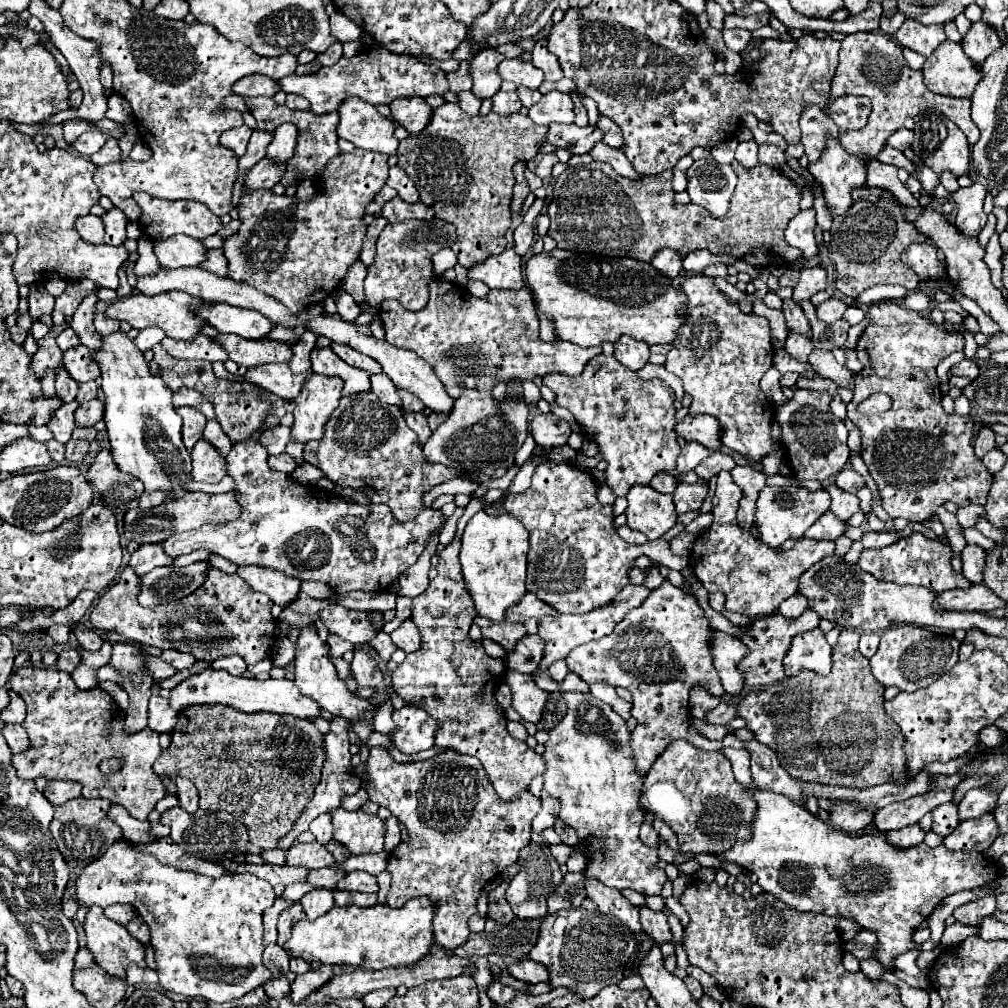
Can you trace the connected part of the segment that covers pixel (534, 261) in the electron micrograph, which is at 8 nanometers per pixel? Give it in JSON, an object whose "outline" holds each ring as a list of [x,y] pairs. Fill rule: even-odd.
{"outline":[[[559,248],[551,250],[551,252],[535,254],[527,260],[527,264],[525,264],[525,286],[531,290],[535,310],[553,318],[555,336],[559,340],[569,340],[569,342],[579,344],[579,346],[601,346],[603,342],[617,342],[617,338],[623,336],[623,334],[627,334],[631,338],[637,338],[637,340],[645,340],[647,344],[671,344],[677,330],[679,330],[679,326],[683,324],[685,302],[687,302],[681,288],[671,288],[671,280],[667,280],[663,274],[659,276],[659,272],[651,264],[639,262],[635,258],[613,258],[613,256],[603,256],[603,254],[581,254],[581,252],[569,252],[569,250],[559,250]]]}

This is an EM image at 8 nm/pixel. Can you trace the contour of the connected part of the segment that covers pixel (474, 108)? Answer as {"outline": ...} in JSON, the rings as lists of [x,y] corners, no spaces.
{"outline":[[[461,92],[457,96],[459,96],[461,110],[465,110],[465,114],[469,114],[469,116],[477,116],[479,106],[481,106],[481,100],[473,92]]]}

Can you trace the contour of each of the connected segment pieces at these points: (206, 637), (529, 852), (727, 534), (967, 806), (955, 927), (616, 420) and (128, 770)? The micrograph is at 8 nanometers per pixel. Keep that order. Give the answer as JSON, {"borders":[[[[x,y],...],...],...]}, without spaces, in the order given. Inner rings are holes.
{"borders":[[[[209,566],[203,586],[199,586],[187,598],[181,598],[181,602],[171,602],[171,606],[143,608],[137,602],[137,592],[137,574],[131,568],[123,568],[119,580],[97,600],[95,608],[91,610],[91,626],[103,632],[113,630],[135,644],[187,652],[203,662],[237,654],[247,664],[255,664],[271,654],[277,634],[277,624],[271,616],[273,602],[269,602],[267,594],[253,592],[237,574],[225,574],[223,570]]],[[[529,842],[525,848],[521,848],[517,864],[519,864],[519,872],[509,882],[507,900],[519,918],[527,918],[527,920],[543,918],[545,914],[548,914],[547,898],[549,898],[549,894],[553,894],[553,890],[557,890],[557,886],[561,884],[561,878],[563,878],[559,864],[553,858],[553,854],[549,852],[549,846],[541,846],[535,842]]],[[[729,472],[717,474],[715,496],[713,496],[713,524],[697,536],[691,550],[691,566],[695,576],[711,592],[719,590],[727,596],[725,610],[745,614],[749,618],[769,616],[777,612],[783,600],[797,592],[799,576],[819,562],[823,556],[833,554],[835,544],[831,540],[807,540],[801,538],[791,550],[773,550],[753,538],[751,532],[745,532],[737,526],[735,514],[741,500],[741,490],[733,482]]],[[[981,788],[969,790],[965,794],[965,798],[961,800],[961,820],[979,818],[981,814],[993,810],[995,800],[997,800],[997,792],[989,792],[989,790],[981,790]]],[[[955,922],[955,924],[951,924],[951,926],[945,928],[941,942],[943,942],[945,946],[957,946],[957,944],[963,942],[967,936],[979,934],[979,928],[981,928],[979,924],[977,924],[977,926],[969,926],[969,924],[963,924],[963,922]]],[[[599,354],[589,360],[581,376],[565,378],[561,374],[547,374],[543,376],[543,384],[555,392],[555,402],[575,416],[585,438],[595,440],[599,446],[599,454],[607,460],[607,486],[617,496],[627,496],[633,484],[649,484],[661,470],[675,476],[675,460],[681,448],[673,432],[677,422],[673,390],[665,382],[657,378],[641,380],[613,356]]],[[[23,666],[11,674],[9,688],[17,690],[27,704],[27,718],[23,720],[23,728],[29,732],[29,748],[21,754],[13,754],[11,762],[17,770],[17,776],[23,780],[75,780],[83,786],[85,798],[107,798],[113,804],[121,804],[133,818],[145,821],[149,812],[155,808],[157,800],[161,800],[167,790],[163,782],[153,774],[153,762],[161,756],[159,734],[153,730],[141,730],[137,734],[125,734],[123,730],[123,710],[117,702],[101,688],[79,690],[73,678],[67,672],[61,672],[53,666]],[[105,758],[123,758],[123,768],[115,774],[101,774],[99,764]]]]}

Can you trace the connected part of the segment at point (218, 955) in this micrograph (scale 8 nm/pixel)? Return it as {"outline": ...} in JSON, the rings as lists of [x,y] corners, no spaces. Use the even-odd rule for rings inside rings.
{"outline":[[[115,842],[101,858],[83,868],[75,886],[77,900],[83,906],[97,904],[107,908],[117,902],[135,906],[151,930],[151,946],[155,948],[159,984],[169,992],[177,992],[187,998],[203,996],[211,1002],[223,1004],[237,1000],[247,992],[259,988],[263,982],[271,980],[271,972],[261,964],[261,954],[265,950],[261,916],[263,910],[273,906],[275,892],[269,882],[253,874],[225,874],[221,878],[209,878],[159,864],[157,858],[135,852],[123,842]]]}

